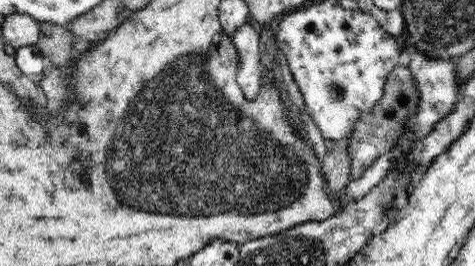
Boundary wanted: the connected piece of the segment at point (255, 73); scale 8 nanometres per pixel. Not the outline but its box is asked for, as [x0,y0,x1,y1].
[233,22,263,98]

